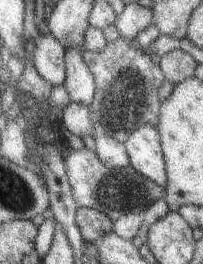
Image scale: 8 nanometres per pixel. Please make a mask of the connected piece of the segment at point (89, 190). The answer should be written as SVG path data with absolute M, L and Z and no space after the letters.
M68 148L68 154L63 160L66 178L68 179L71 195L76 206L91 208L103 212L113 223L116 218L128 211L140 211L151 202L163 199L165 186L157 187L151 180L139 175L130 165L119 169L106 168L92 150Z

